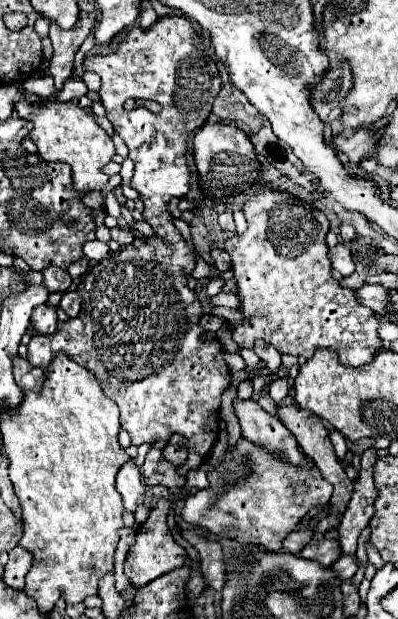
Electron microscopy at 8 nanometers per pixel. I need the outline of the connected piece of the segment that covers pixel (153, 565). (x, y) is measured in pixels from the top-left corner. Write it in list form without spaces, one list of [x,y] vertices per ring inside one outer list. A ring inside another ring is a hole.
[[[164,499],[158,501],[158,505],[150,513],[150,517],[136,531],[136,541],[130,547],[126,563],[124,563],[124,573],[134,583],[134,587],[142,587],[142,585],[150,583],[152,579],[184,565],[184,549],[174,541],[170,529],[166,527],[168,509],[170,509],[170,501],[164,501]]]

